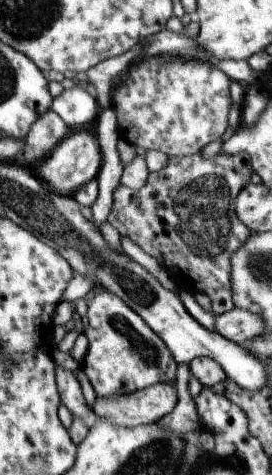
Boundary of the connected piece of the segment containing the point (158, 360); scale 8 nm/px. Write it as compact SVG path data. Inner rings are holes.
M107 290L96 292L91 303L89 303L86 317L87 328L83 330L88 337L88 350L81 368L84 370L89 383L93 386L99 397L117 397L117 395L129 395L139 389L148 388L156 383L176 384L177 363L171 355L171 351L165 341L143 321L143 318L133 311L120 297Z

